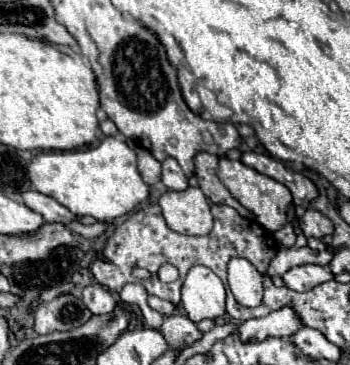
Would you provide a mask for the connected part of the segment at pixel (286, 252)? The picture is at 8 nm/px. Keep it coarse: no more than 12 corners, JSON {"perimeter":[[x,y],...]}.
{"perimeter":[[283,248],[271,260],[267,276],[283,276],[293,266],[327,266],[327,250]]}

